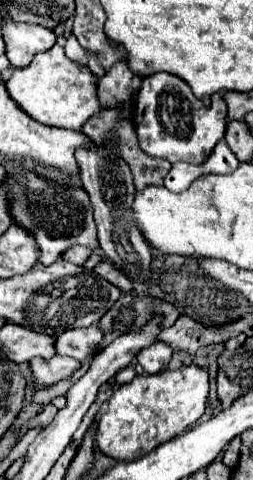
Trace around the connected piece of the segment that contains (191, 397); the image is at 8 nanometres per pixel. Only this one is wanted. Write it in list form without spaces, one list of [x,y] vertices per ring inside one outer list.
[[[187,365],[177,371],[157,375],[137,375],[131,383],[121,385],[109,399],[105,415],[99,417],[97,447],[113,459],[137,459],[143,453],[185,433],[205,411],[209,395],[209,375],[201,367]]]

